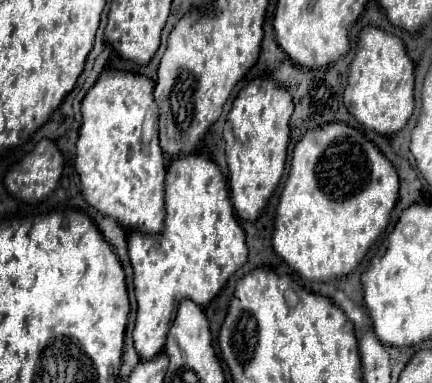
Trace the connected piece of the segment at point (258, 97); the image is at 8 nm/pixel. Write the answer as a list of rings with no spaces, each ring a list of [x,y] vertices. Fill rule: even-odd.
[[[256,78],[244,86],[232,104],[224,126],[226,156],[230,168],[230,196],[240,220],[256,222],[272,198],[286,164],[286,146],[290,142],[288,120],[292,116],[292,98],[276,82]]]

